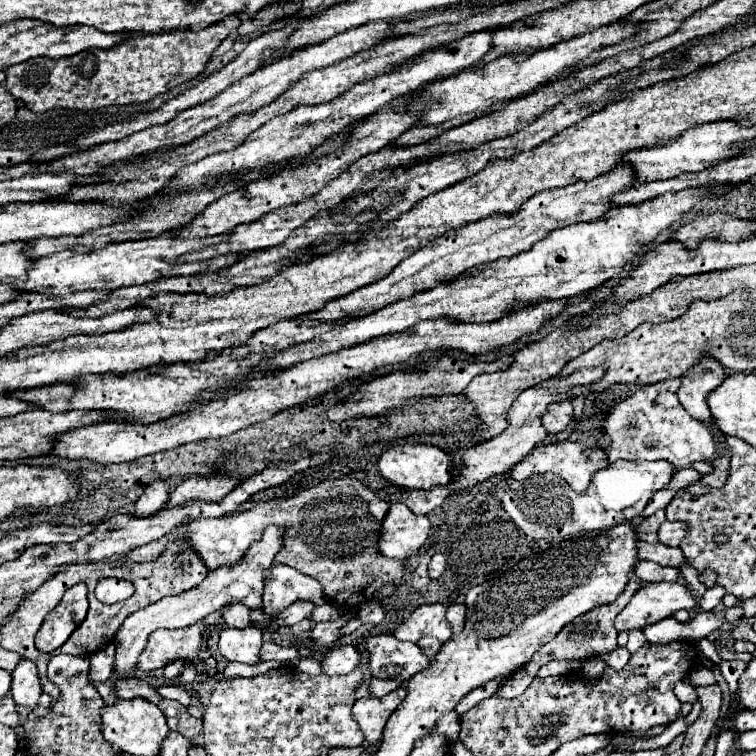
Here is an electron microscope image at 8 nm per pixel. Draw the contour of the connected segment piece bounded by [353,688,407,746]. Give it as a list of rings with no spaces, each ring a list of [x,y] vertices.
[[[399,688],[399,690],[395,690],[395,692],[391,692],[391,694],[383,696],[383,698],[367,696],[367,698],[355,700],[353,718],[359,724],[359,728],[363,730],[365,740],[371,746],[377,746],[379,744],[381,734],[383,734],[383,728],[385,728],[389,716],[405,700],[405,694],[407,694],[407,690],[405,688]]]

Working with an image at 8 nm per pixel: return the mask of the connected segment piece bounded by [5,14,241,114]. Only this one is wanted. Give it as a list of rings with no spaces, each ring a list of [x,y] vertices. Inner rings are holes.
[[[229,16],[227,20],[221,20],[217,24],[211,24],[209,28],[203,28],[199,32],[193,32],[191,28],[185,30],[173,30],[173,32],[159,32],[159,34],[145,34],[137,38],[129,38],[109,50],[101,48],[89,48],[75,56],[67,58],[31,58],[21,64],[7,68],[7,80],[5,88],[21,100],[29,110],[35,114],[43,114],[49,110],[97,110],[111,104],[133,104],[133,102],[147,102],[159,94],[165,94],[169,88],[179,86],[185,80],[195,78],[205,70],[205,64],[209,62],[213,50],[229,36],[231,30],[235,30],[241,24],[239,16]]]

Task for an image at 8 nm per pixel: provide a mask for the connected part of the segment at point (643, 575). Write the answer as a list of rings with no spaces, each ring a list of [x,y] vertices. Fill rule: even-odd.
[[[641,560],[637,562],[635,566],[635,576],[641,578],[643,582],[677,582],[681,580],[681,574],[677,568],[667,568],[667,566],[659,566],[655,562],[647,562],[647,560]]]

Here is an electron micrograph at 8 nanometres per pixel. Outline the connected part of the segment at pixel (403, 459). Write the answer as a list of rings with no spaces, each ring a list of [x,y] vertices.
[[[413,444],[413,446],[397,446],[389,448],[379,458],[381,474],[395,486],[403,490],[429,490],[449,484],[453,480],[453,466],[451,458],[437,446],[425,446],[425,444]]]

